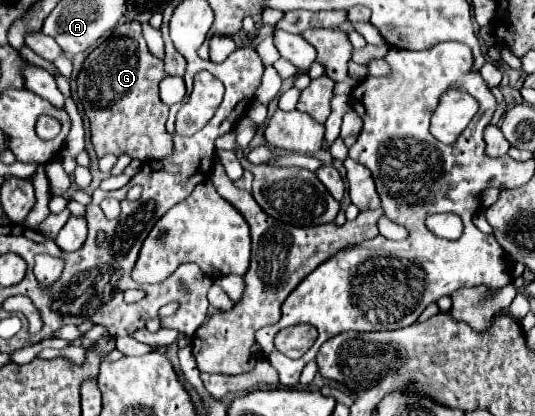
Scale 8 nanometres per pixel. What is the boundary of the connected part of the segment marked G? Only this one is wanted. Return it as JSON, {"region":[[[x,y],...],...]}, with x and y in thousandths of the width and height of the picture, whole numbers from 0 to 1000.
{"region":[[[264,53],[222,58],[207,91],[181,111],[159,144],[144,188],[144,226],[170,288],[170,327],[181,380],[196,370],[241,370],[264,389],[312,380],[323,361],[320,327],[308,313],[316,260],[297,236],[297,197],[312,183],[305,144],[275,120],[264,82]]]}

